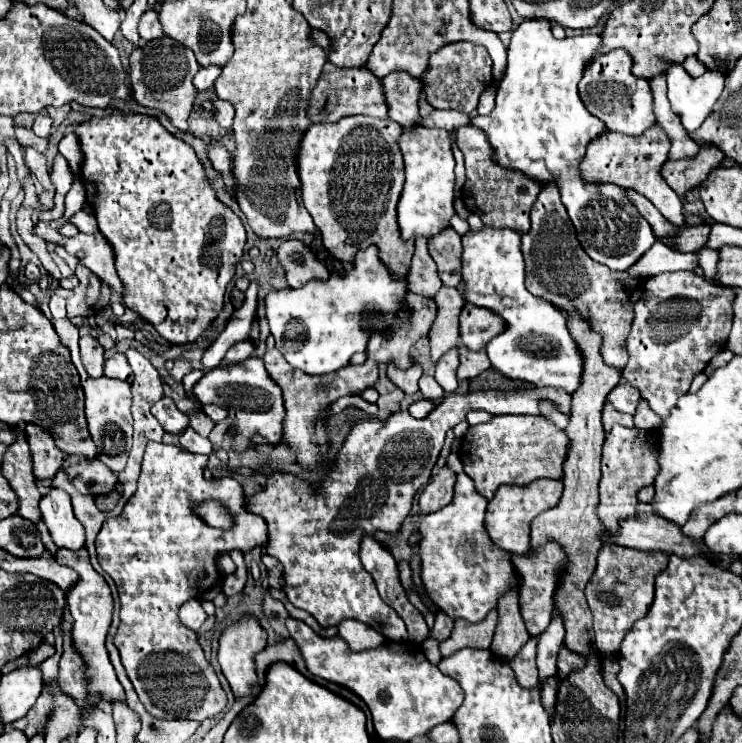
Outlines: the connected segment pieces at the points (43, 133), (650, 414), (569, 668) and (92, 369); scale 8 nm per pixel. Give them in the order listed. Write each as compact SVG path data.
M36 117L34 125L32 125L32 131L38 135L38 137L48 137L50 135L50 127L52 127L52 119L50 117Z
M640 399L640 405L638 405L636 415L634 415L634 425L638 429L656 429L656 427L660 427L660 423L662 423L662 419L650 409L648 401Z
M560 649L558 653L558 673L562 673L562 677L566 677L568 673L582 669L584 663L588 663L588 657L580 655L580 653L572 653L570 649Z
M90 335L80 337L80 353L82 353L82 363L88 371L88 375L100 377L104 371L104 349L102 349L102 345Z

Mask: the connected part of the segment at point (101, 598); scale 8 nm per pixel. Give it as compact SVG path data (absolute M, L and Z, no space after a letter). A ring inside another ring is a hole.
M82 547L78 551L70 551L70 549L58 549L56 551L56 561L60 561L60 565L66 565L70 569L76 569L76 573L80 573L80 581L76 581L76 585L72 585L72 589L68 591L68 609L74 617L74 629L72 629L72 639L74 639L74 649L80 653L82 663L84 663L84 679L88 685L88 701L92 707L98 707L102 701L126 701L124 697L124 689L120 685L120 681L116 679L114 667L108 659L108 651L104 645L108 627L110 627L110 619L112 619L112 595L110 595L110 587L104 581L104 577L100 573L94 571L88 551Z

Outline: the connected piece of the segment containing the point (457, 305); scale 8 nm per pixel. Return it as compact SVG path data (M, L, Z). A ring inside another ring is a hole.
M442 287L434 301L438 305L438 317L430 329L430 357L438 361L448 349L458 345L458 315L464 301L454 287Z

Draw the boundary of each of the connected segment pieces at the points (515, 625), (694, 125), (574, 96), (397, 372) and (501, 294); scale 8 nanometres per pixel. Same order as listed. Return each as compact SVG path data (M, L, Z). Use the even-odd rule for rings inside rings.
M506 593L502 601L498 601L498 615L500 615L500 621L498 621L490 651L494 651L500 659L512 661L516 653L530 639L530 633L526 631L526 625L520 615L516 593Z
M668 65L666 77L672 111L680 117L686 131L696 131L720 97L724 75L708 69L704 75L694 79L682 65Z
M522 21L512 33L508 69L498 85L496 107L486 117L474 117L472 125L488 135L494 147L494 159L502 167L518 169L540 183L556 181L582 249L596 263L612 271L626 271L654 245L656 235L624 191L612 183L586 183L576 169L586 145L606 129L598 117L586 111L578 95L578 81L598 51L600 35L558 41L550 31L550 21ZM626 215L630 215L630 221L624 221Z
M388 365L388 377L406 393L406 395L412 395L418 391L418 379L422 375L422 369L420 365L412 365L408 371L402 371L402 369L396 369L394 365Z
M492 227L468 231L462 237L462 279L466 281L466 299L472 305L500 313L506 322L506 331L494 337L490 347L486 347L492 369L510 379L528 381L536 387L556 387L566 393L574 393L580 385L582 357L566 329L564 311L526 289L526 263L520 249L520 237L522 235L512 229ZM534 337L538 339L538 353L526 347Z

